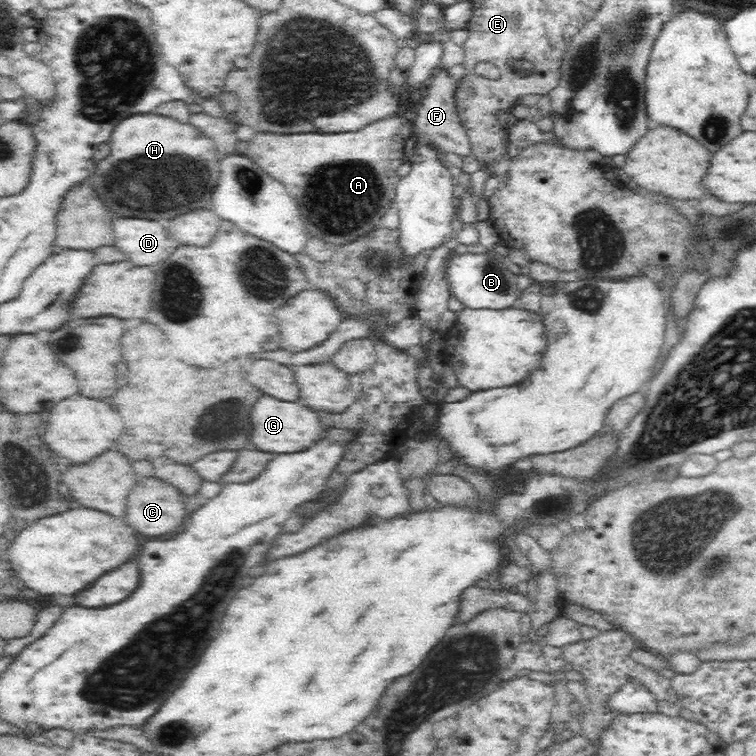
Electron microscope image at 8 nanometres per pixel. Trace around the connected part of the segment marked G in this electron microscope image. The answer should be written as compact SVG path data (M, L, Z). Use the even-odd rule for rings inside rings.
M260 396L258 402L250 410L250 422L252 422L252 432L248 446L262 453L270 454L296 454L309 450L314 446L314 442L320 438L320 420L316 412L312 412L310 407L302 406L297 402L280 402L270 396Z

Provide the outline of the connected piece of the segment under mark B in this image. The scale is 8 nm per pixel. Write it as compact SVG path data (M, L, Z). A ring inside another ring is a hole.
M480 247L469 248L466 253L451 253L446 262L445 279L451 295L454 295L469 309L494 309L513 307L521 293L518 290L518 276L508 269L502 256L495 252L484 252Z

